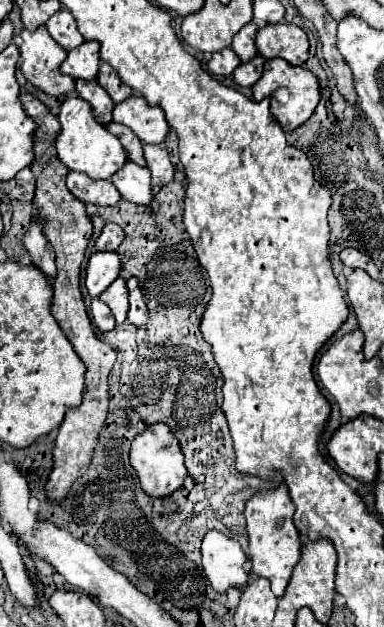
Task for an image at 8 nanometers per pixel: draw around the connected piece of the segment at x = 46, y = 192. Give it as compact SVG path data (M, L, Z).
M23 94L21 96L23 108L25 112L33 118L33 122L37 122L37 132L35 132L35 160L31 164L31 170L35 174L37 180L37 190L35 190L35 204L39 208L41 218L45 218L45 236L51 242L55 256L57 256L57 276L53 280L53 316L59 322L59 326L63 328L65 336L69 338L69 342L73 344L75 352L79 354L79 358L83 360L83 364L87 366L87 378L85 378L85 390L83 390L83 402L69 410L69 414L65 414L65 420L59 428L59 434L55 438L55 466L53 472L49 476L49 482L45 486L45 492L49 496L51 502L61 502L67 494L71 484L79 478L79 468L81 466L89 466L89 460L93 458L93 450L97 446L97 436L99 430L105 422L107 416L107 404L109 404L109 386L107 386L107 376L115 364L117 352L101 342L95 336L95 330L91 326L91 320L87 316L85 310L85 302L81 298L81 288L79 288L79 272L81 272L81 262L85 258L85 250L87 244L93 236L93 224L91 218L85 212L85 204L81 200L77 200L65 186L65 178L69 174L69 168L57 158L57 150L55 150L55 138L57 138L57 130L61 130L57 118L49 112L49 108L45 104L41 104L35 96L31 94Z

